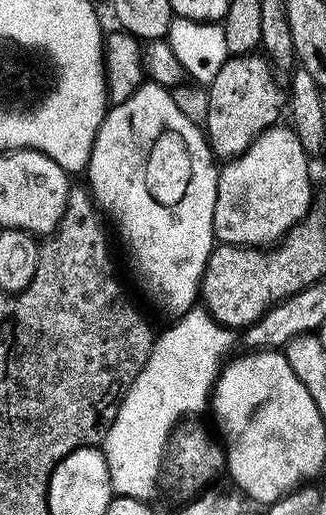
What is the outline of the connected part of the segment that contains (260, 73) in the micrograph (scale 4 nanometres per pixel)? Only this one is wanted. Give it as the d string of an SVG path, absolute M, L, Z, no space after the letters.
M261 53L235 55L226 59L223 69L215 75L215 81L208 84L209 112L203 121L203 134L209 144L209 150L218 160L235 159L249 148L263 132L278 122L283 115L283 87L276 83L275 72L266 56Z

